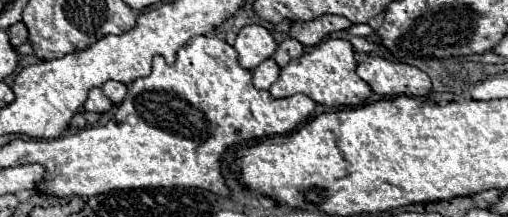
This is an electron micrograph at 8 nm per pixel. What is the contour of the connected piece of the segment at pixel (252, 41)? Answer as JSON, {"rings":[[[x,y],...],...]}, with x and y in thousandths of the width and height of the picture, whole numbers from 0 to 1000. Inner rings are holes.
{"rings":[[[486,115],[470,143],[463,180],[463,226],[470,244],[474,309],[494,327],[522,272],[537,263],[537,244],[545,235],[545,189],[518,115]]]}

